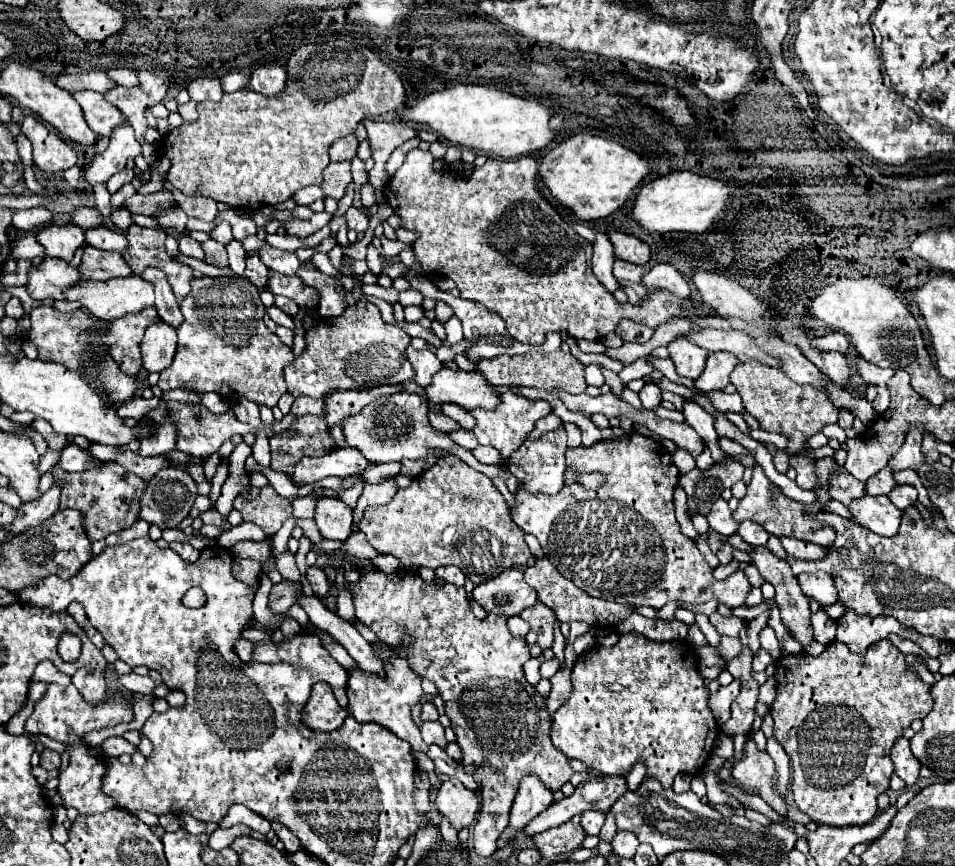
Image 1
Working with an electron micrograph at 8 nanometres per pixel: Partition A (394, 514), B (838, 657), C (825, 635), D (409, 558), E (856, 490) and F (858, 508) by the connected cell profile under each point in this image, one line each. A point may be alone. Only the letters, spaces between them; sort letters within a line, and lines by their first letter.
A D
B
C
E
F

